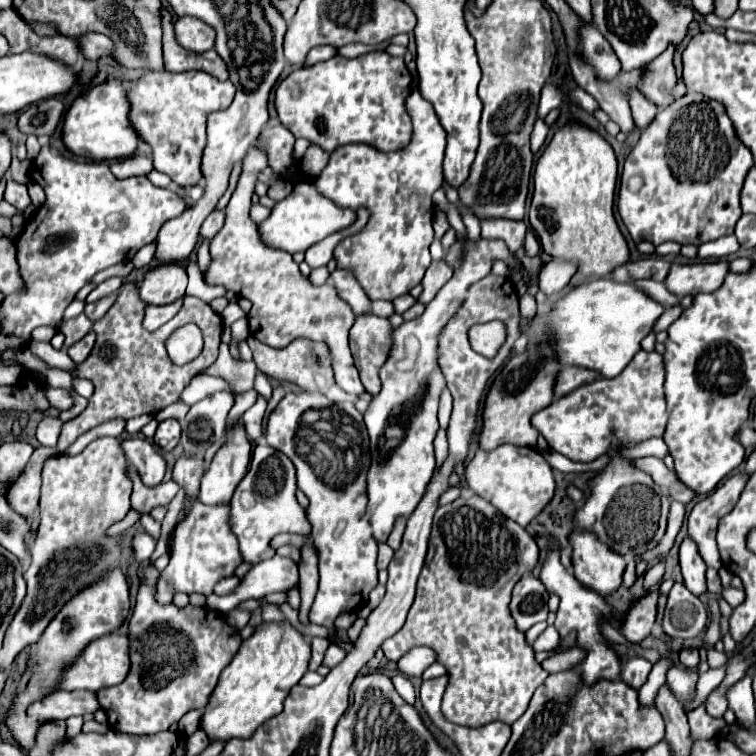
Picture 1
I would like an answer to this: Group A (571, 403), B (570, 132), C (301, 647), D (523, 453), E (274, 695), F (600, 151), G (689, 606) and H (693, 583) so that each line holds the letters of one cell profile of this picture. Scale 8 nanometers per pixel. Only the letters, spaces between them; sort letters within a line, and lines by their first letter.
A
B F
C E
D
G
H

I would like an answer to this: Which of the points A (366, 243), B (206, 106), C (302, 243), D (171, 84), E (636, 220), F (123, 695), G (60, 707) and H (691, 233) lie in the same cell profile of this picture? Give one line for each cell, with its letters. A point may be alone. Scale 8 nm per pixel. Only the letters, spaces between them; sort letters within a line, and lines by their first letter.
A
B D
C
E H
F
G

